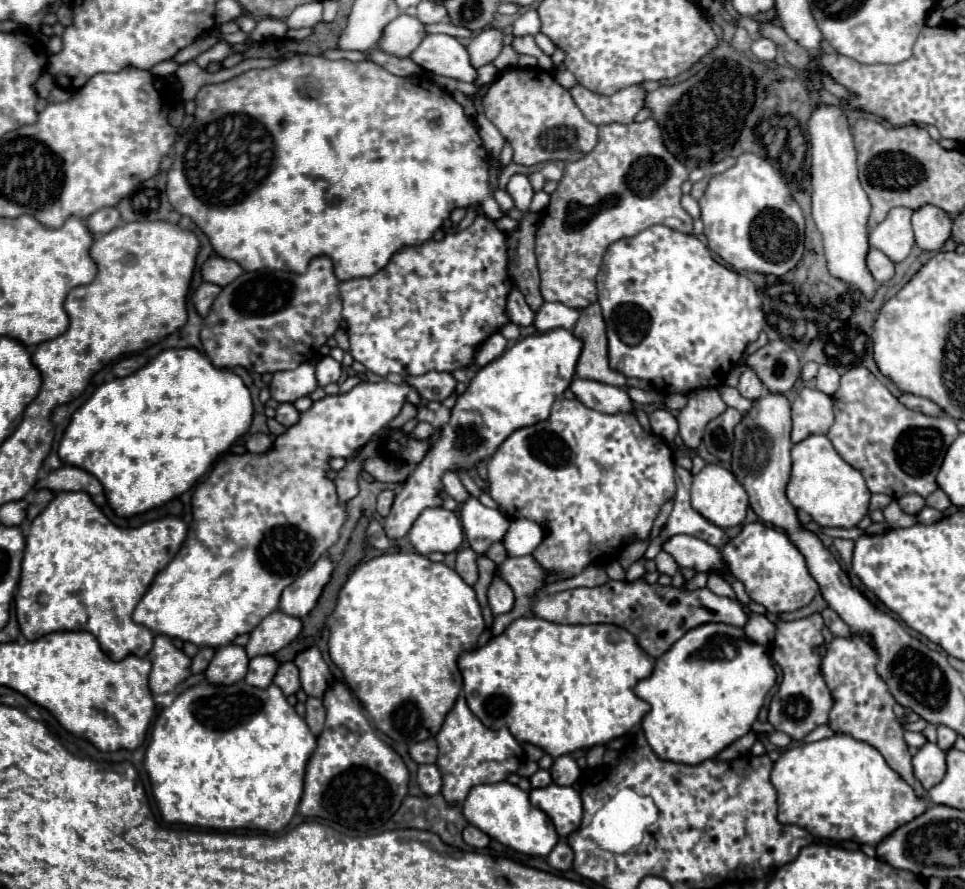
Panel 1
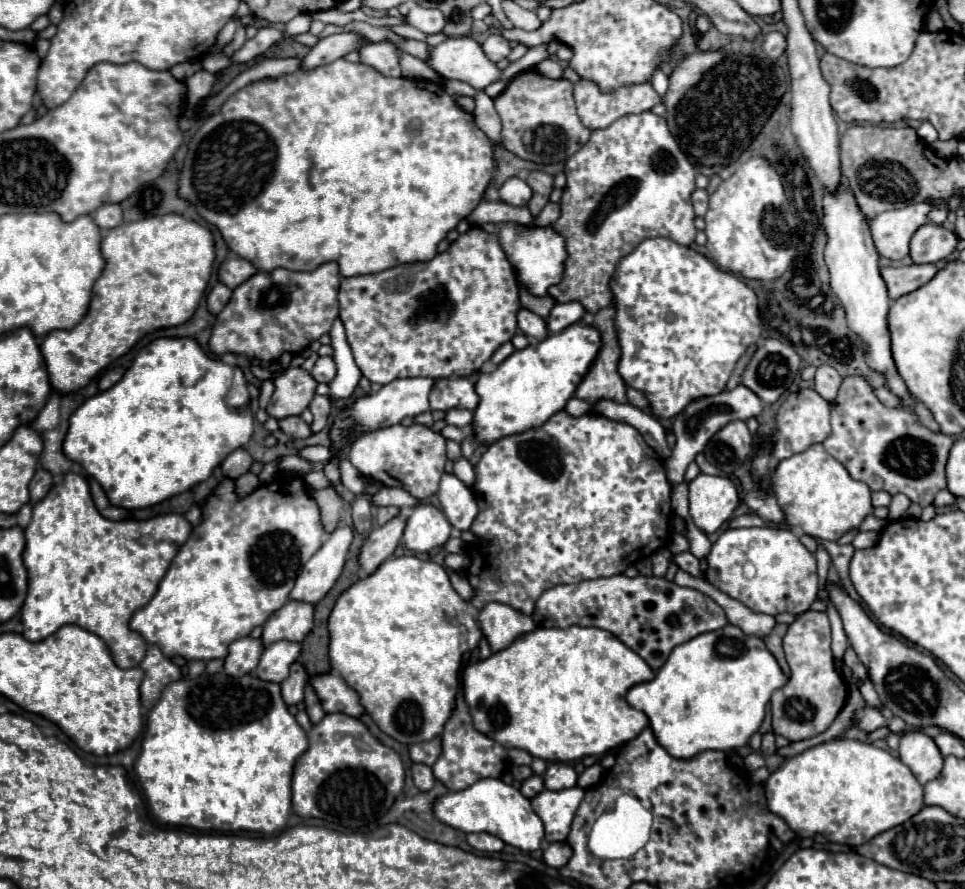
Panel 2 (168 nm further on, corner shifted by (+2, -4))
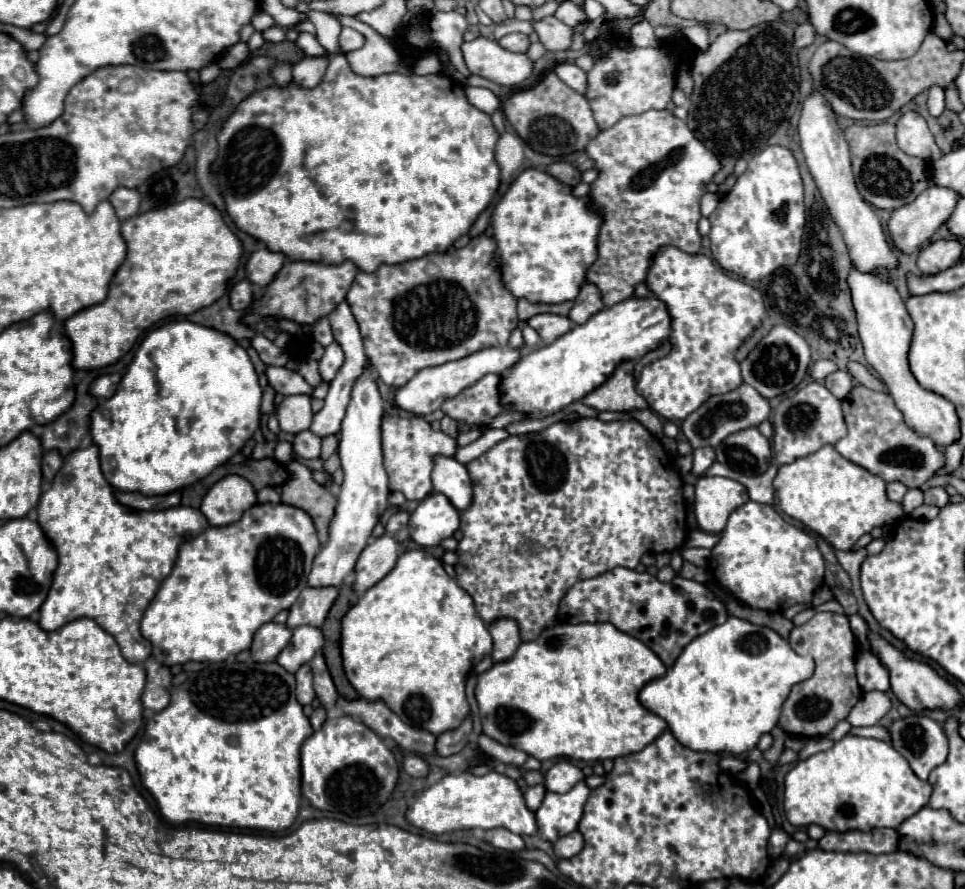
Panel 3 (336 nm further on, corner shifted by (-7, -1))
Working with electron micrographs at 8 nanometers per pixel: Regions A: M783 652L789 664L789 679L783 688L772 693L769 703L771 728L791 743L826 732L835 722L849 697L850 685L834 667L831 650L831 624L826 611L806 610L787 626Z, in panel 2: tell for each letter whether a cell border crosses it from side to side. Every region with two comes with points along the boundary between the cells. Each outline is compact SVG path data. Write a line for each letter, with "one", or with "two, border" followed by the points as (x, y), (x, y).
A: one

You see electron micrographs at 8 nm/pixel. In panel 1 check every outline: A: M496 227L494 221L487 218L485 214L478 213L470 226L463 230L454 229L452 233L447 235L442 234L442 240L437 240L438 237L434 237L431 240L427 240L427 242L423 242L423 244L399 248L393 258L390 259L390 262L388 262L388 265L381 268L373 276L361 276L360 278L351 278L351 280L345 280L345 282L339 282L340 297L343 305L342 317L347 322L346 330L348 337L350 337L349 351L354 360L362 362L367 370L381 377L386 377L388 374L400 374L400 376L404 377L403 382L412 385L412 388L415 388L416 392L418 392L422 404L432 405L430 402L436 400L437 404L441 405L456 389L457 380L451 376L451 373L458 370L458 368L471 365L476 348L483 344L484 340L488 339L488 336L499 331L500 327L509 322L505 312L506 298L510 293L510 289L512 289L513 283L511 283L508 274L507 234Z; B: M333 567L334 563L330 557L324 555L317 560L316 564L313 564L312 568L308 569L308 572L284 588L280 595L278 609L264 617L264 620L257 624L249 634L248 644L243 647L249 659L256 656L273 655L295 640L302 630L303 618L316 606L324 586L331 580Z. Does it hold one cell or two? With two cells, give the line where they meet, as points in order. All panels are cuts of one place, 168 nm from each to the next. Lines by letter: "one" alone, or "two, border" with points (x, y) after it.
A: two, border (450, 373), (448, 371), (433, 370), (426, 371), (420, 375), (406, 375), (404, 377)
B: two, border (277, 610), (298, 617), (301, 620)

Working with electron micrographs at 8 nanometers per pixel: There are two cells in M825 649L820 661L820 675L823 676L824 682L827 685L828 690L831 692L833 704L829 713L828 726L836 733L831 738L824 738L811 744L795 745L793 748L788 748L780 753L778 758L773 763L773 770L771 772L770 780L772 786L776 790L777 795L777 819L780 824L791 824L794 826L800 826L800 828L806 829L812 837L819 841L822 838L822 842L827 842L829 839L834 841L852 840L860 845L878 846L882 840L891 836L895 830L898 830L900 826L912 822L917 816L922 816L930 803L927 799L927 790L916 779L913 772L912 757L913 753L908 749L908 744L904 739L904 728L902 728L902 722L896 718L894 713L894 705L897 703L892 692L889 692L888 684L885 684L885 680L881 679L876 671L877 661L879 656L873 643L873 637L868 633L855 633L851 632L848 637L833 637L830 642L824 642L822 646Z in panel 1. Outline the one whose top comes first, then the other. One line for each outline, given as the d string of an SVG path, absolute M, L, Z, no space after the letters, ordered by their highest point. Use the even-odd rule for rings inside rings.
M851 632L848 637L833 637L830 642L824 642L822 648L825 651L820 661L820 675L823 676L833 700L828 726L836 734L852 736L855 740L876 748L886 764L911 786L915 794L927 799L927 790L914 776L913 753L904 739L902 722L894 713L897 702L892 692L889 692L888 684L885 684L885 680L876 671L879 656L873 637L868 633Z
M834 734L811 744L795 745L780 753L773 763L770 780L777 795L777 819L780 824L791 824L806 829L812 837L822 842L852 840L860 845L878 846L900 826L922 816L930 803L919 798L888 764L876 748L855 740L852 736Z

